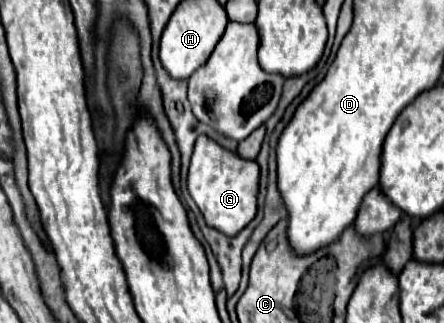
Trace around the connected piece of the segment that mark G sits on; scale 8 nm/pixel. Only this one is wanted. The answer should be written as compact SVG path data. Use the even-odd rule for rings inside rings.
M202 136L194 144L194 154L188 170L188 192L198 204L200 212L206 218L206 224L234 236L238 234L254 216L258 208L258 184L260 184L260 166L258 162L246 162L238 158L236 152L230 152L216 144L212 138Z

